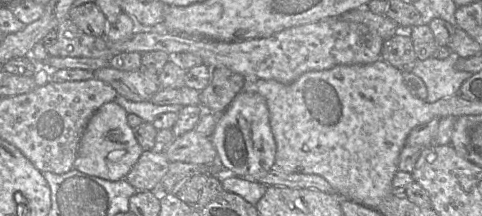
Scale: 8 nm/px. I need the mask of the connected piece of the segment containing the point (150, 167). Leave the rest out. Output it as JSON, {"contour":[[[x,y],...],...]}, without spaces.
{"contour":[[[162,150],[144,151],[125,179],[137,191],[157,191],[169,164]]]}

